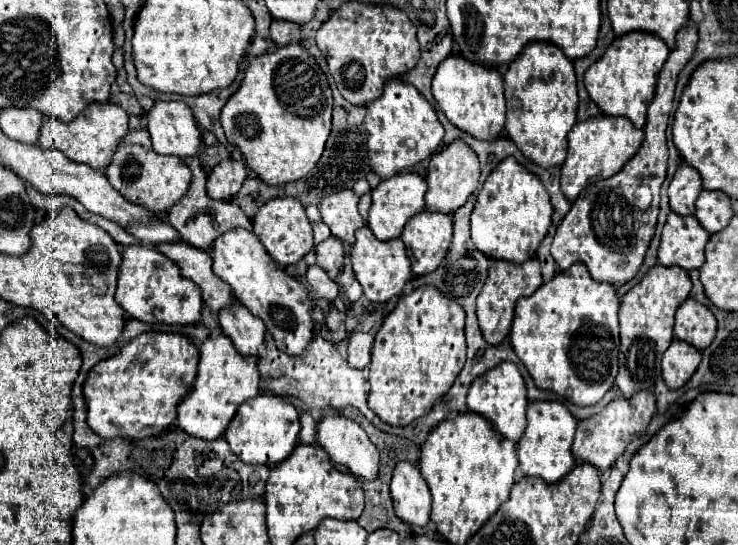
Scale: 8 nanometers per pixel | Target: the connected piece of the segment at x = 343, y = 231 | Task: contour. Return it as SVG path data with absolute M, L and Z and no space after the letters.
M346 188L336 194L330 194L320 204L320 214L332 234L346 244L354 242L354 232L364 226L362 216L358 214L358 196Z

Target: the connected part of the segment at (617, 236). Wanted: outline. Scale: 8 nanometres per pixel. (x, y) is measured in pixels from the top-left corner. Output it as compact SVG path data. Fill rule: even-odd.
M692 22L684 26L676 36L676 48L670 52L668 62L664 64L656 94L652 104L648 106L648 120L644 126L644 142L636 156L612 178L600 180L592 186L588 186L572 204L572 210L564 216L560 222L554 242L552 242L552 256L556 264L562 270L568 270L574 262L582 262L588 266L590 276L596 282L608 282L614 286L630 282L638 268L644 262L646 250L650 246L650 240L656 230L658 212L660 212L660 188L666 178L666 162L668 162L668 146L666 146L666 126L672 110L674 100L674 86L680 70L686 66L686 62L692 58L692 52L696 50L698 42L698 30ZM638 186L650 186L652 190L652 204L646 210L640 210L634 206L634 190Z

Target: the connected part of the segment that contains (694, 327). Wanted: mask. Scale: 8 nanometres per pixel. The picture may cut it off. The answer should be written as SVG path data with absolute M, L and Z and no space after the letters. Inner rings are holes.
M688 298L676 312L674 336L682 342L692 344L696 350L704 350L710 346L716 334L716 318L714 314L700 302Z

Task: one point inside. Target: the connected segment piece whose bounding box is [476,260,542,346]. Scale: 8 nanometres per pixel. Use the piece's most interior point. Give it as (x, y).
(506, 282)

